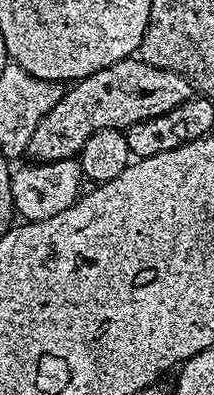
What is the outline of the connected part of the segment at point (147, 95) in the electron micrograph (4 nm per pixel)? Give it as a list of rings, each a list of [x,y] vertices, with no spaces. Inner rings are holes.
[[[138,56],[125,58],[73,83],[60,104],[56,104],[40,124],[36,124],[36,132],[32,132],[26,154],[34,157],[31,159],[35,163],[78,158],[86,141],[96,132],[125,131],[127,126],[140,120],[152,120],[156,116],[164,116],[164,112],[172,112],[172,108],[180,108],[180,104],[195,94],[194,86],[184,76],[164,68],[152,68],[152,64]]]

